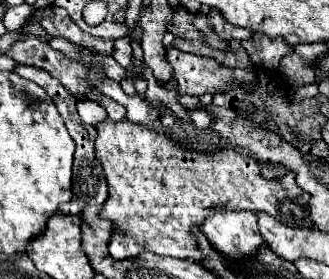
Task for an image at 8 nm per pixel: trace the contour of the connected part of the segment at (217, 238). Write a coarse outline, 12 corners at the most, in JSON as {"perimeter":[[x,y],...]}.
{"perimeter":[[216,210],[202,232],[230,260],[264,242],[254,212]]}

